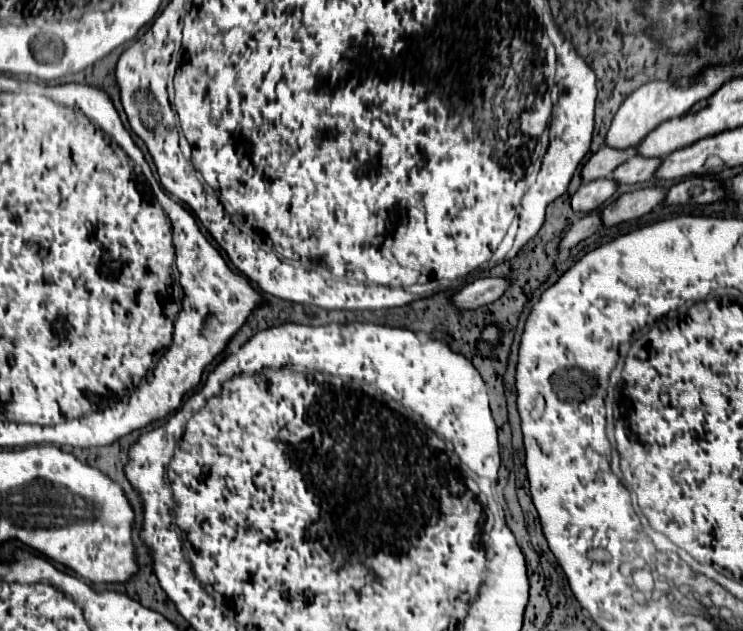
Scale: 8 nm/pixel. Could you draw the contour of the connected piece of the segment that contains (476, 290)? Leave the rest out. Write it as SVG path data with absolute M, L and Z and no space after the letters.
M478 278L472 284L464 286L452 300L458 308L480 308L496 302L510 288L510 278Z

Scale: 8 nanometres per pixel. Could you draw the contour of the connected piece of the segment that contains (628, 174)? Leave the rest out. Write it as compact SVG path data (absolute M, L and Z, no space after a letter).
M634 156L630 160L626 160L622 166L618 166L614 170L614 180L618 180L618 184L636 184L636 182L646 182L652 180L656 170L660 168L660 164L664 162L664 158L646 158L646 156Z

